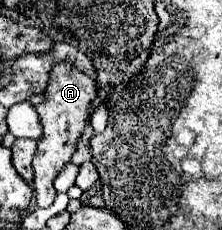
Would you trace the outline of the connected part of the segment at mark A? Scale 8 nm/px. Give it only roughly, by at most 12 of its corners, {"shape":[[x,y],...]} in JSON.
{"shape":[[69,61],[51,69],[35,107],[39,207],[89,125],[99,81]]}

